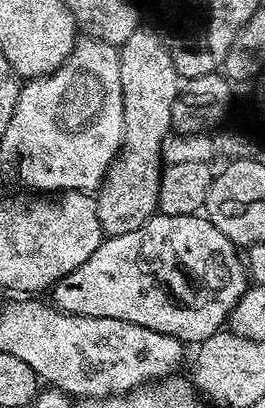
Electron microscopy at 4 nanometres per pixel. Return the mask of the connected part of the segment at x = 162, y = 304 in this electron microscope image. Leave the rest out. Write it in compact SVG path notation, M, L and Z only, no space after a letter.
M155 214L150 217L148 222L144 222L144 226L140 226L136 230L128 230L128 234L120 234L103 239L101 246L92 254L92 258L88 258L88 262L80 262L80 266L76 266L76 270L72 270L64 278L60 278L52 286L52 303L55 308L62 312L70 312L74 316L95 316L96 318L120 318L124 322L132 322L136 326L144 326L148 330L156 330L160 334L168 334L172 338L181 340L183 345L198 346L203 340L209 336L216 334L229 321L230 312L236 306L236 302L240 302L242 295L246 293L248 287L248 264L245 259L238 257L239 249L228 238L224 238L224 234L220 234L220 230L216 230L216 226L212 226L212 222L206 219L205 215L195 214L193 216L164 216Z

